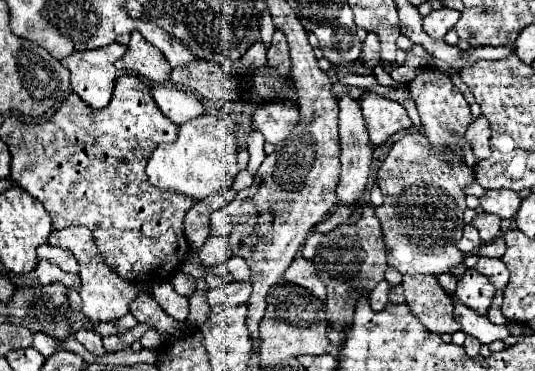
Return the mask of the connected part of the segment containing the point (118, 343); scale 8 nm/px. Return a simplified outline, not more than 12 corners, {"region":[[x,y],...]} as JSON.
{"region":[[136,324],[124,334],[106,336],[102,340],[106,352],[120,352],[148,330]]}

